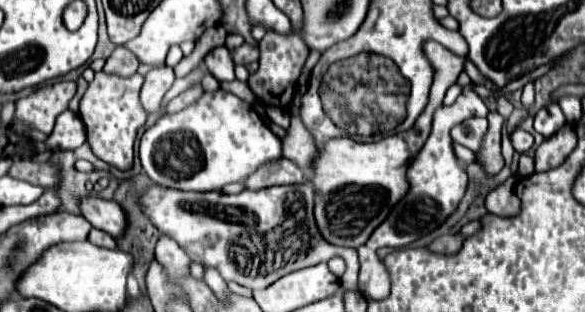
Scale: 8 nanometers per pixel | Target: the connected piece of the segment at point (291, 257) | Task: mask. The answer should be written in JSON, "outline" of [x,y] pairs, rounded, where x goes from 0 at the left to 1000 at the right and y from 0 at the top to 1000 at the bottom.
{"outline":[[[533,587],[472,593],[444,612],[421,606],[407,625],[373,612],[325,619],[267,593],[246,612],[243,670],[270,740],[308,779],[328,837],[373,862],[386,901],[403,901],[424,926],[451,926],[499,869],[533,856],[537,824],[578,817],[595,856],[585,881],[585,920],[591,933],[612,933],[612,811],[561,785],[544,740],[520,740],[520,715],[537,715],[537,625]]]}

